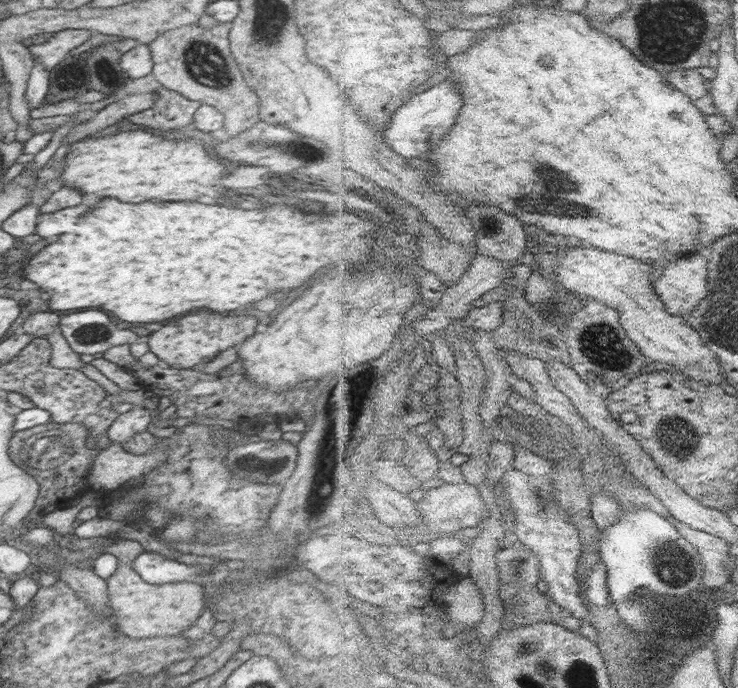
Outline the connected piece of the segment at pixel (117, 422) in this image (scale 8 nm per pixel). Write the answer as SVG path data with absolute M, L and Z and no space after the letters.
M135 406L126 413L120 413L118 418L112 421L106 436L110 442L114 441L124 445L130 439L134 439L136 435L147 431L148 426L152 424L151 420L150 410L144 406Z

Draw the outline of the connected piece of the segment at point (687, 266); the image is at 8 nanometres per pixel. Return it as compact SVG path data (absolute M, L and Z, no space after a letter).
M692 252L660 267L655 288L672 314L689 316L708 298L710 258Z

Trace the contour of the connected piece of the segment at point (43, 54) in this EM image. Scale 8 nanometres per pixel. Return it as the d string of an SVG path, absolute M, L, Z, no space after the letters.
M64 30L52 34L52 37L44 44L32 45L30 54L42 62L49 72L66 57L66 53L84 44L92 36L88 30Z

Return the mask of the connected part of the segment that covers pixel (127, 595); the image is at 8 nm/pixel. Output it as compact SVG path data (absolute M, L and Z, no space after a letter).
M120 539L104 548L118 559L116 571L108 580L108 606L113 610L113 622L118 630L132 638L152 638L180 635L190 628L206 608L205 588L201 582L185 581L164 585L149 584L133 569L136 557L145 550L138 541Z

